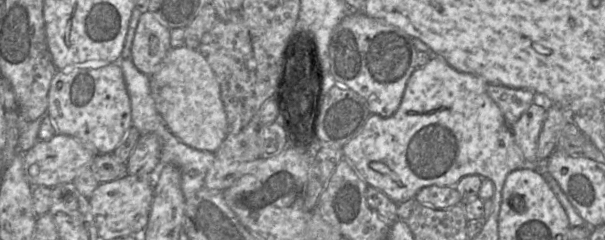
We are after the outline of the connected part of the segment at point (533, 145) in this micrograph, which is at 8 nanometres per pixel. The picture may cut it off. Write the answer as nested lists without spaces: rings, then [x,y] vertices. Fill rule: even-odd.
[[[532,103],[511,127],[515,143],[528,164],[534,164],[538,161],[536,155],[537,143],[545,118],[546,109],[536,103]]]

